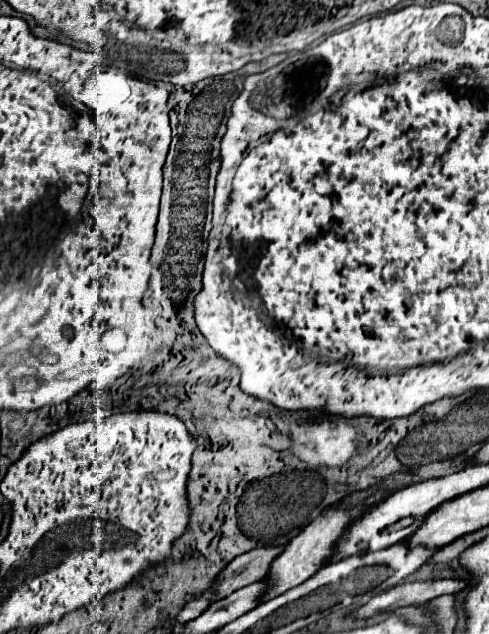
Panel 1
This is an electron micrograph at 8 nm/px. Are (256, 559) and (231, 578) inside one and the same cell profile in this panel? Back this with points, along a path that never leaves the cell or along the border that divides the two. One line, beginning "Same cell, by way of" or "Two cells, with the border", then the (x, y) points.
Same cell, by way of (238, 580)

